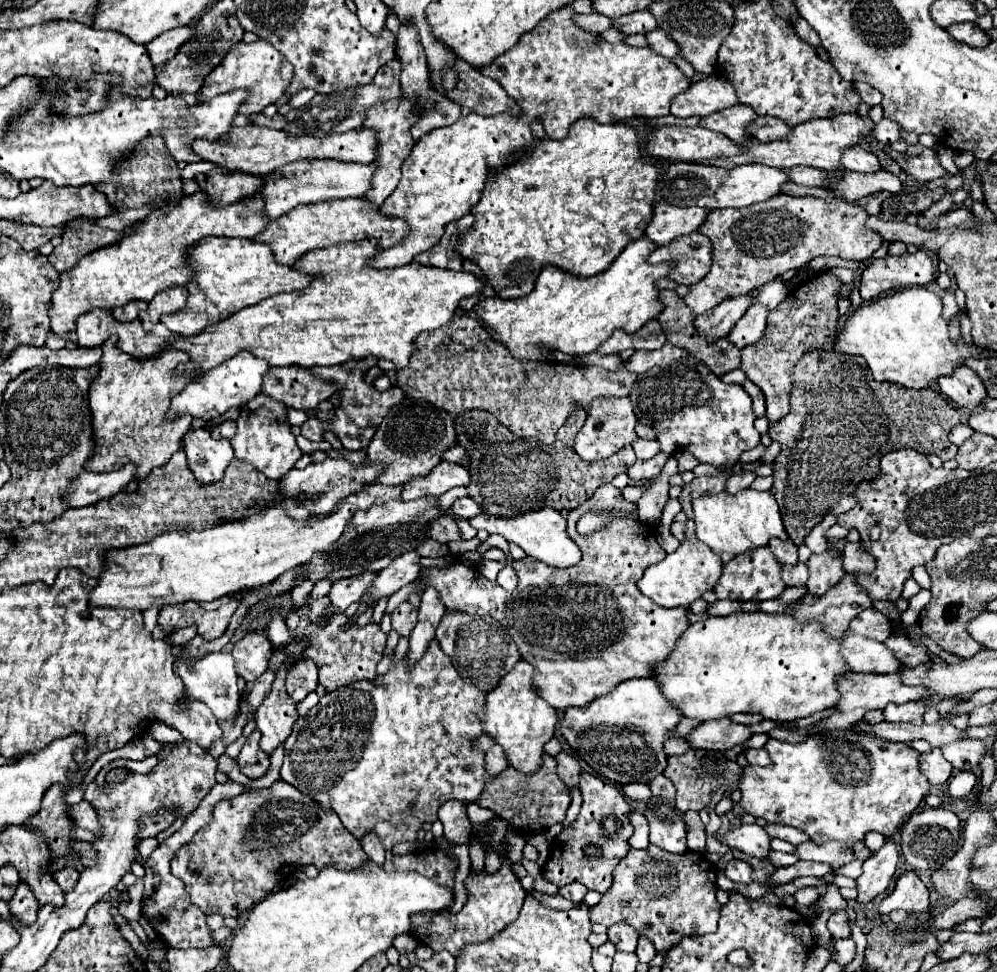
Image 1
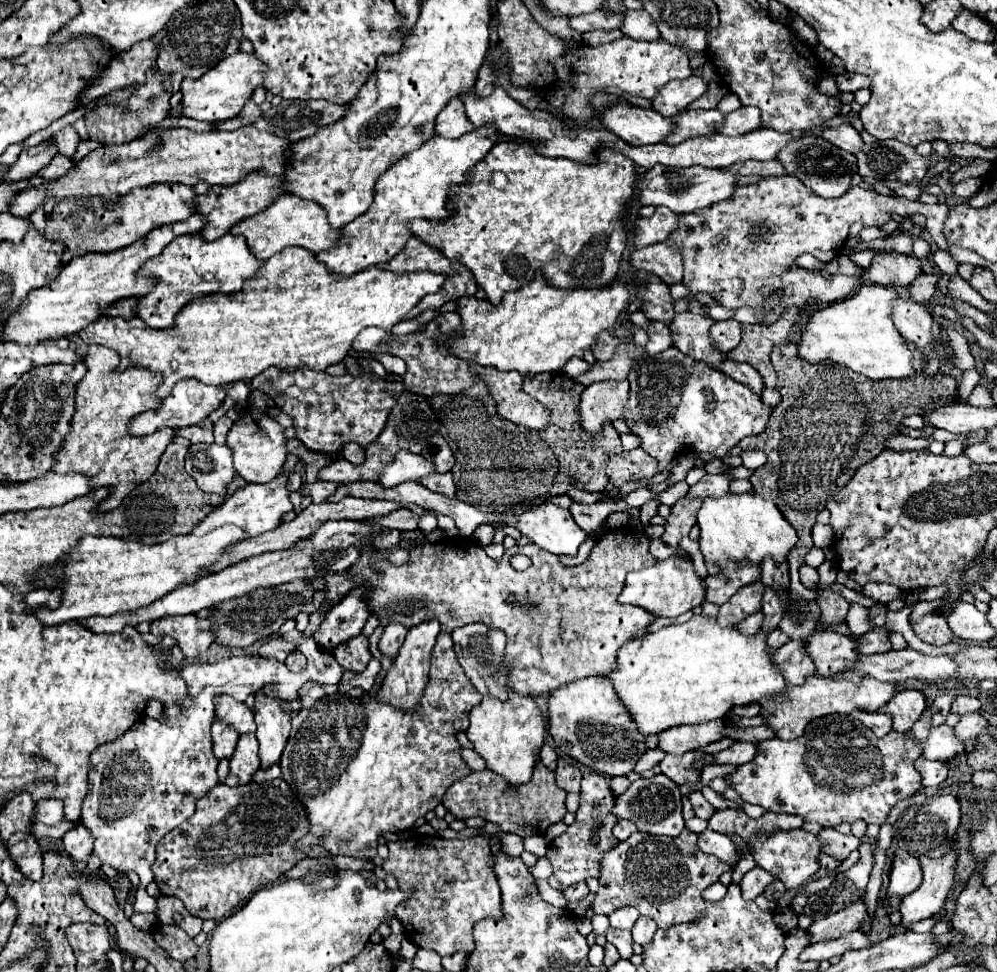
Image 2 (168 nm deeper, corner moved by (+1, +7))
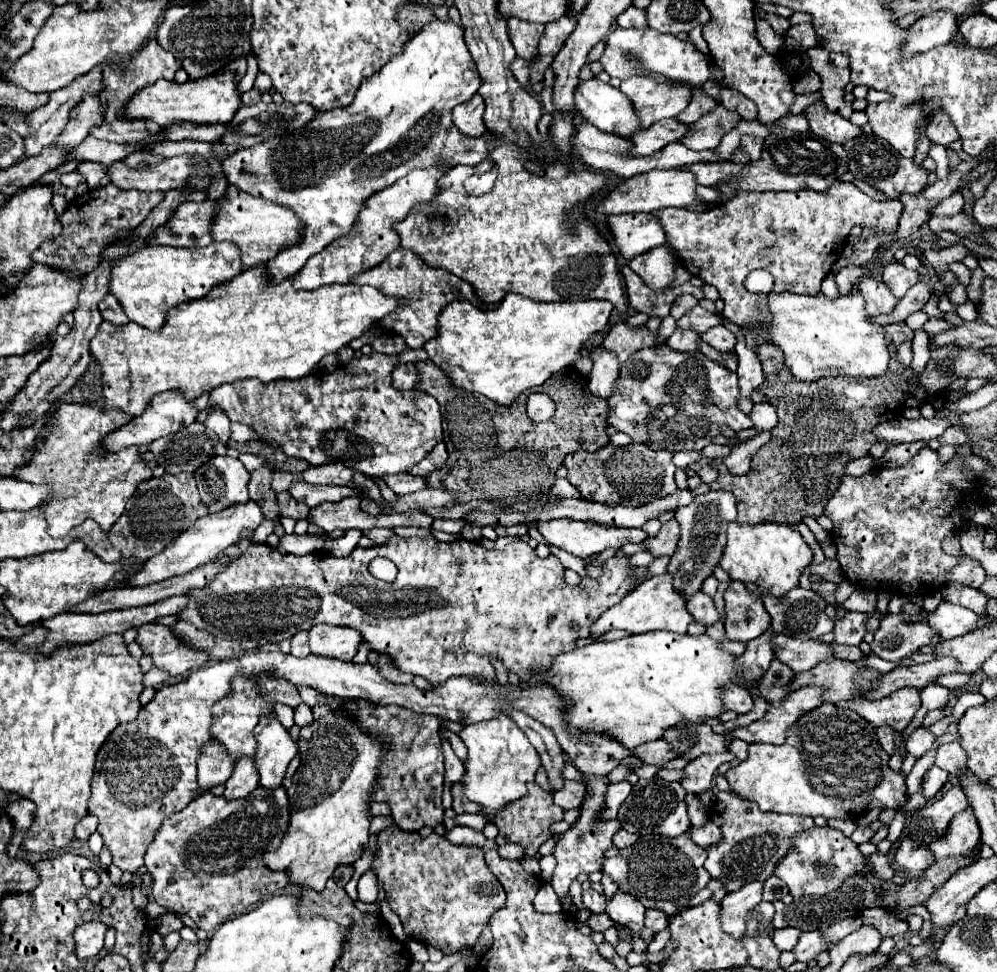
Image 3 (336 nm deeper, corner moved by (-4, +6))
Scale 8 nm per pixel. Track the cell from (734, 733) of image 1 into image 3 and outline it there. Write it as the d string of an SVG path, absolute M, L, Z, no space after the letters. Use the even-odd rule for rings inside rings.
M655 740L655 742L641 744L639 748L631 750L631 756L633 756L633 758L639 758L643 764L653 764L653 766L657 766L657 768L661 768L665 762L677 758L677 756L671 752L671 746L667 746L665 740Z

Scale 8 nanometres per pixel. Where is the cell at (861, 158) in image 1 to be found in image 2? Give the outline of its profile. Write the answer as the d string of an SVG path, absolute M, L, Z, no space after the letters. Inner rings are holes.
M852 125L832 127L830 131L826 131L826 137L824 139L830 141L832 145L836 145L836 147L848 151L848 153L852 153L852 155L858 153L858 151L862 151L862 145L864 145L860 133Z

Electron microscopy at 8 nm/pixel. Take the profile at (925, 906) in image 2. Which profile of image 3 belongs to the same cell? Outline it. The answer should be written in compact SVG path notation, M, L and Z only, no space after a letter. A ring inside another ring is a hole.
M965 808L955 820L951 820L947 832L931 844L935 860L945 860L949 856L965 856L981 840L979 822L973 814L973 808Z

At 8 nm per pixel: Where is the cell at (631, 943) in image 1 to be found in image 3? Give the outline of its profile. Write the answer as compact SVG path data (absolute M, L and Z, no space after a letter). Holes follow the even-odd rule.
M617 890L613 898L607 900L607 910L609 918L619 924L619 926L625 926L629 930L633 930L635 934L639 934L639 930L643 928L643 914L645 914L645 908L643 904L627 894L627 892L621 892Z

